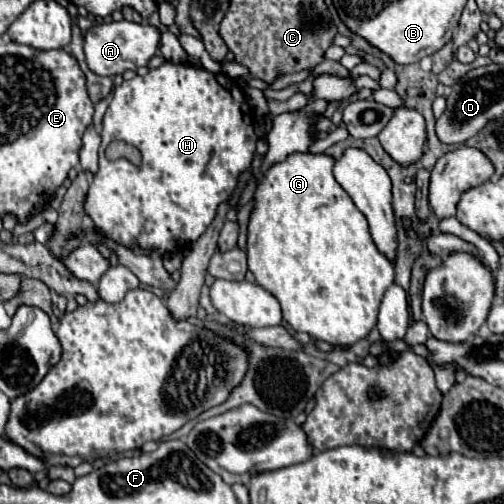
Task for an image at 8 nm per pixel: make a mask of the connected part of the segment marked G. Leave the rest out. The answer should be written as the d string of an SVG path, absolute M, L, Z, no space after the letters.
M291 154L287 160L273 164L269 168L269 172L265 174L265 178L259 182L257 192L255 192L255 210L249 218L249 234L247 234L247 256L249 256L249 270L253 272L255 280L259 286L263 286L265 290L269 290L281 304L283 310L283 318L285 322L289 322L289 326L295 332L307 332L311 338L315 340L325 340L333 346L351 346L363 338L369 336L369 332L375 328L377 324L377 310L379 310L379 302L383 292L395 282L395 268L393 262L377 250L371 234L369 234L369 224L365 220L365 216L357 210L355 202L351 200L351 196L337 184L337 180L333 178L333 164L335 158L325 156L325 154Z

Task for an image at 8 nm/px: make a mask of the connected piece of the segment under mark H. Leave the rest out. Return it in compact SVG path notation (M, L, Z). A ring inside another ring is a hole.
M165 62L159 68L149 70L145 76L125 80L113 90L113 100L103 118L99 172L89 186L85 212L103 236L123 246L129 246L135 240L139 246L151 248L157 254L177 252L185 244L197 242L213 222L219 204L227 202L235 192L239 176L249 170L255 158L255 144L253 110L233 78L191 64ZM113 140L123 140L139 148L143 156L141 168L133 166L127 158L107 160L105 148Z

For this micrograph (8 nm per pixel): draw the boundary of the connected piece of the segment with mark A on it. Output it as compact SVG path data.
M127 20L111 22L111 24L97 24L87 30L85 34L85 60L91 72L99 76L117 76L125 70L137 70L147 66L147 62L159 50L159 30L149 24L133 24Z

